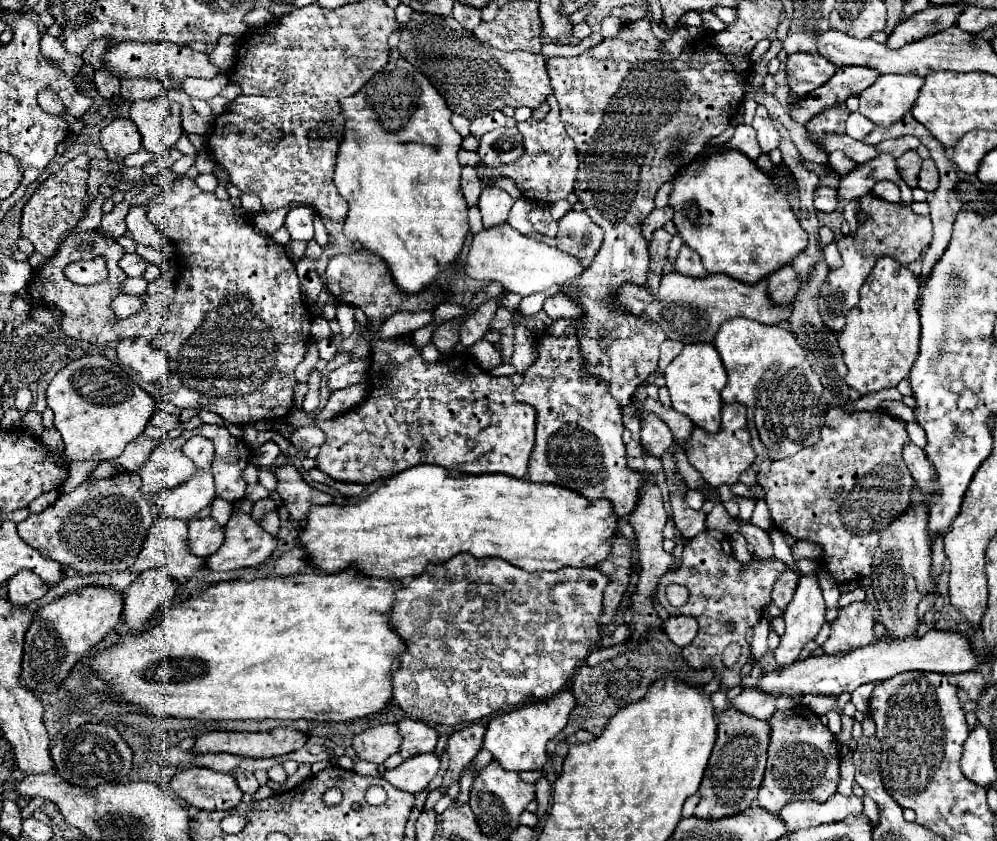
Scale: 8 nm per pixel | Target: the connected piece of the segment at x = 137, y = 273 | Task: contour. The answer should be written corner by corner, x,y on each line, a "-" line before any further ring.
136,253
124,255
118,265
120,265
120,269
122,269
128,277
142,277
142,273
144,273
144,269
146,269
146,261
144,261
140,255
136,255

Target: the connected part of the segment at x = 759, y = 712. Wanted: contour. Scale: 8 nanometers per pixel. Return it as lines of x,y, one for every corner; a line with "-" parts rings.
752,685
752,687
744,687
742,693
732,701
732,705
746,715
766,721
776,711
774,701
776,701
776,697
768,697
768,693
760,693
760,689
756,689
756,685

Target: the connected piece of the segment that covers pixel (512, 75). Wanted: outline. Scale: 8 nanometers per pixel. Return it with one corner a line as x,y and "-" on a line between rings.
412,13
412,19
400,31
400,55
422,71
438,93
446,99
448,107
468,119
488,115
506,105
536,109
552,93
550,77
542,55
524,51
498,51
480,43
470,31
462,29
452,17
430,13

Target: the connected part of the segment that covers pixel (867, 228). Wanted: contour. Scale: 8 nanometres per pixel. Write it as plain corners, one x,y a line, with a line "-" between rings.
866,193
864,199
860,199
860,209
868,215
868,219
858,227
856,237
844,235
838,241
844,265
840,269
830,271
828,281
820,287
818,303
822,305
824,325
828,325
828,329
832,329
834,333
840,333
844,329
846,315
858,305
858,291
880,257
892,257
900,265
908,265
924,253
932,239
930,217
916,215
908,205
894,205
884,199
878,199
874,193

